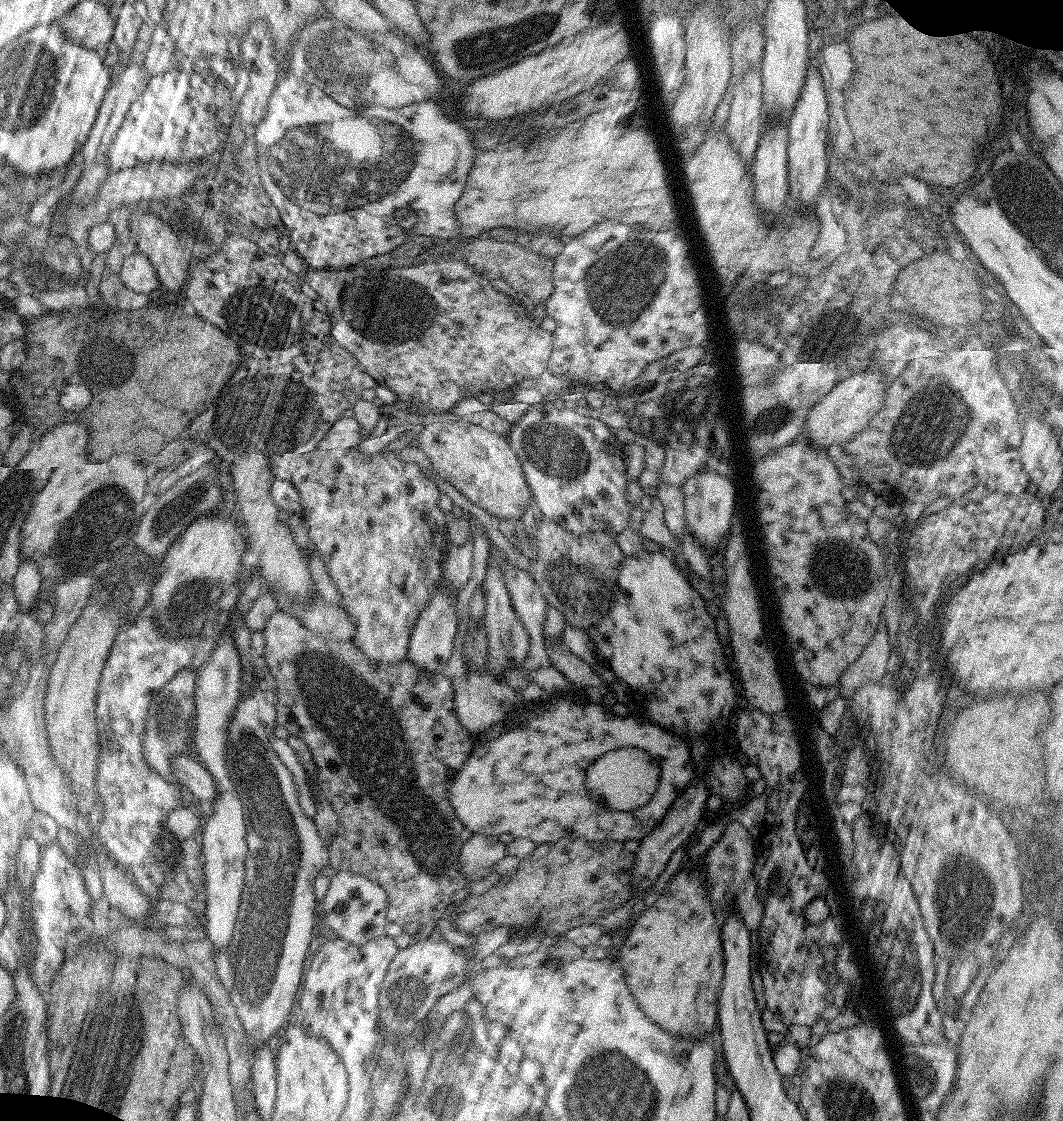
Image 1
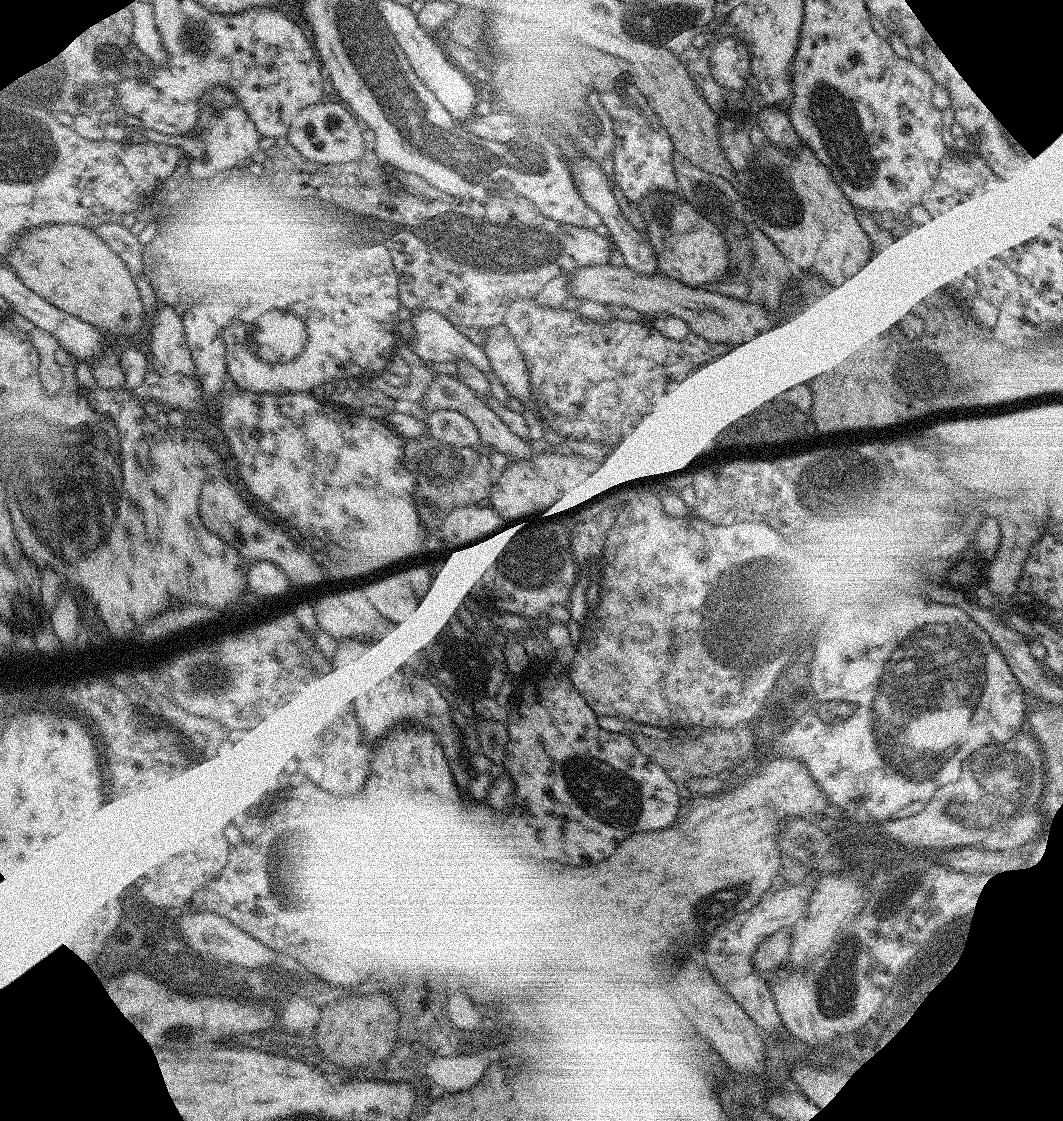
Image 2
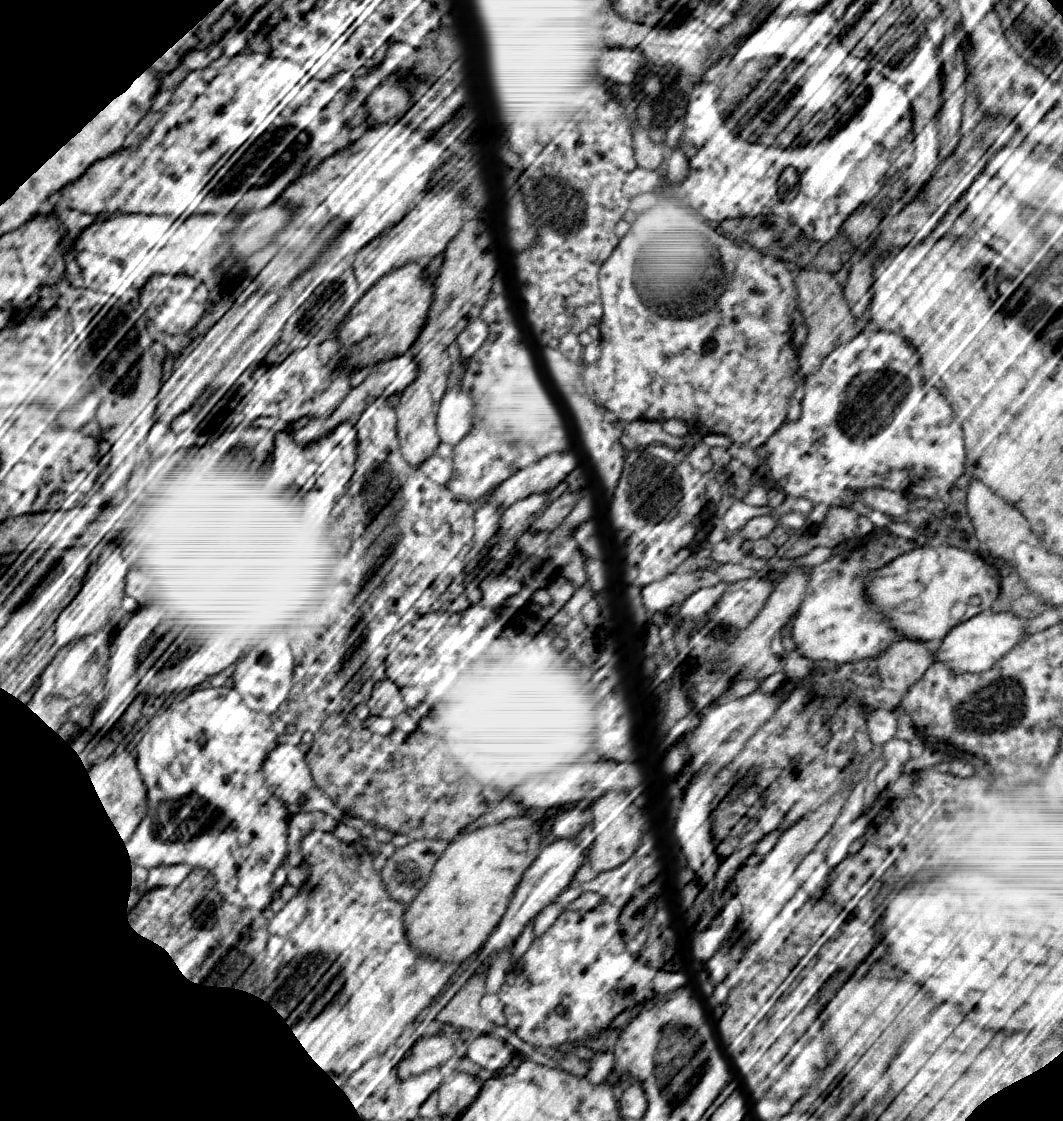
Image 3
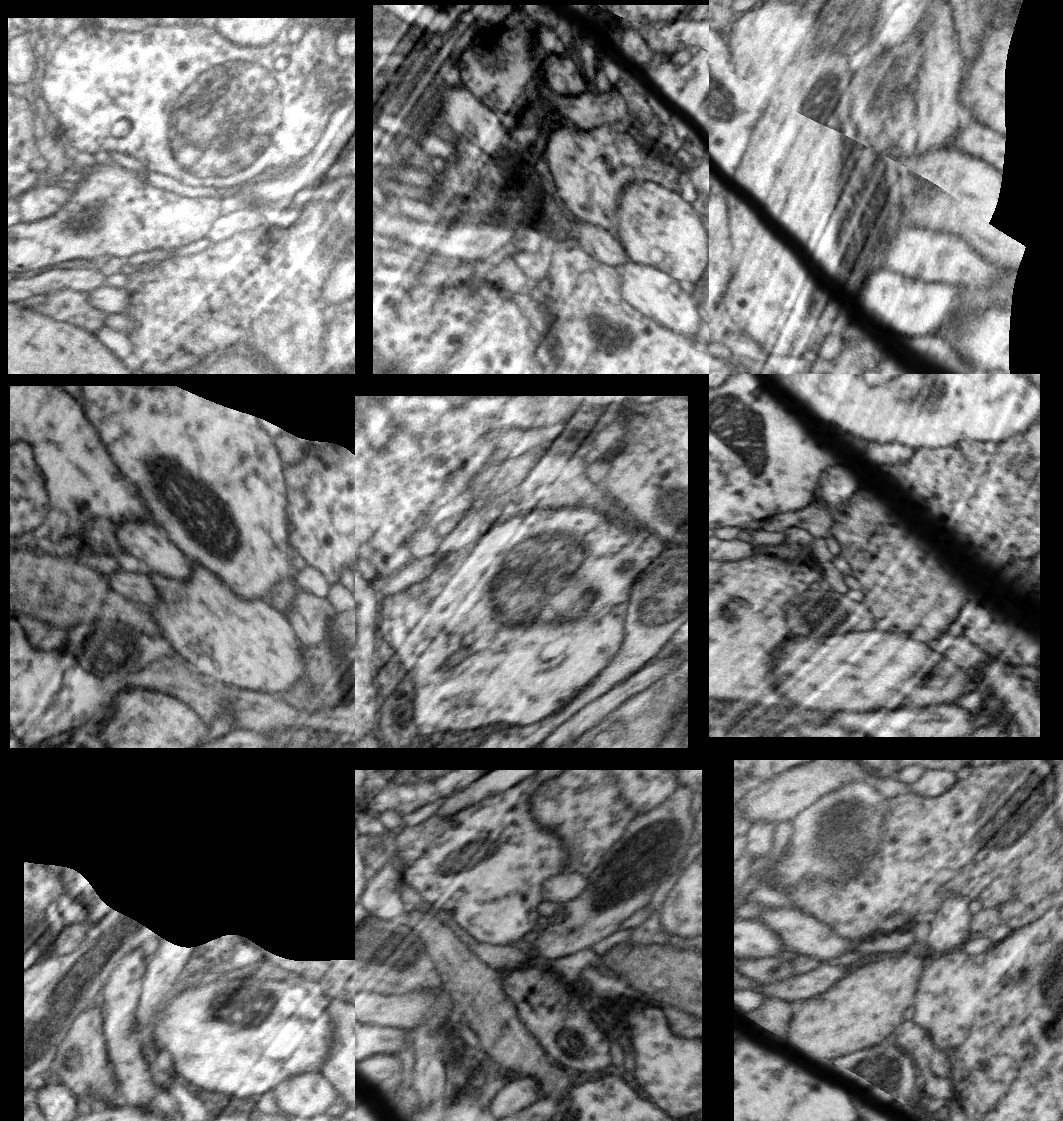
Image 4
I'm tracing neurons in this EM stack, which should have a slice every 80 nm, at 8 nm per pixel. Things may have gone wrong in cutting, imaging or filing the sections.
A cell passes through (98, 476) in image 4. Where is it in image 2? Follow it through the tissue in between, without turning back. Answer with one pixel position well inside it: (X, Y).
(768, 17)

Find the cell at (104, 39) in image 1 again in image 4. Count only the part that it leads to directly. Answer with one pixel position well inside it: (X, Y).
(305, 1095)

